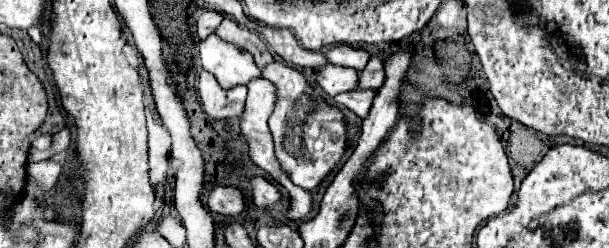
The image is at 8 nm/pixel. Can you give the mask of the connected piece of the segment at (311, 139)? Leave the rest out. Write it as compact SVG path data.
M271 62L261 70L261 78L269 80L277 88L275 110L269 118L277 162L283 172L287 172L291 182L295 182L295 186L315 190L345 154L347 130L343 114L325 104L323 98L317 96L317 90L307 82L303 72L297 72L291 66Z

